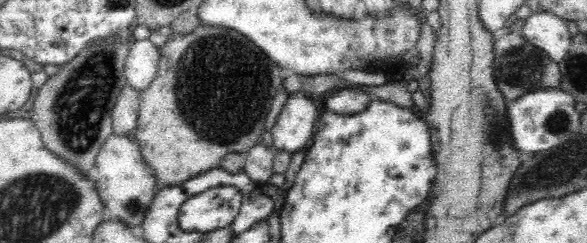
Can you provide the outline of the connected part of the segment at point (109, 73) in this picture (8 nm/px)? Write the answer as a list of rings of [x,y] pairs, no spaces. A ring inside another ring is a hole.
[[[128,32],[116,33],[112,37],[97,38],[90,41],[74,58],[58,65],[58,72],[49,76],[46,82],[37,90],[33,98],[33,112],[31,117],[38,126],[43,144],[50,152],[70,161],[76,169],[87,176],[87,170],[95,165],[95,158],[106,140],[113,134],[112,111],[120,93],[127,85],[125,78],[125,60],[132,43]]]

